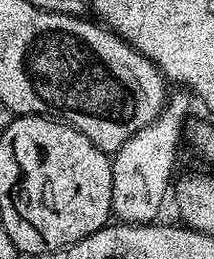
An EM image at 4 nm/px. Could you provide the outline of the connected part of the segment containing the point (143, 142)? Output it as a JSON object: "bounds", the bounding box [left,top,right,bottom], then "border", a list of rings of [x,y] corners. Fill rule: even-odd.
{"bounds":[111,88,193,225],"border":[[[177,88],[166,97],[161,115],[135,132],[111,158],[112,210],[114,217],[126,225],[148,225],[156,218],[167,190],[171,188],[171,174],[177,156],[179,140],[183,138],[186,122],[193,105],[192,91]]]}

